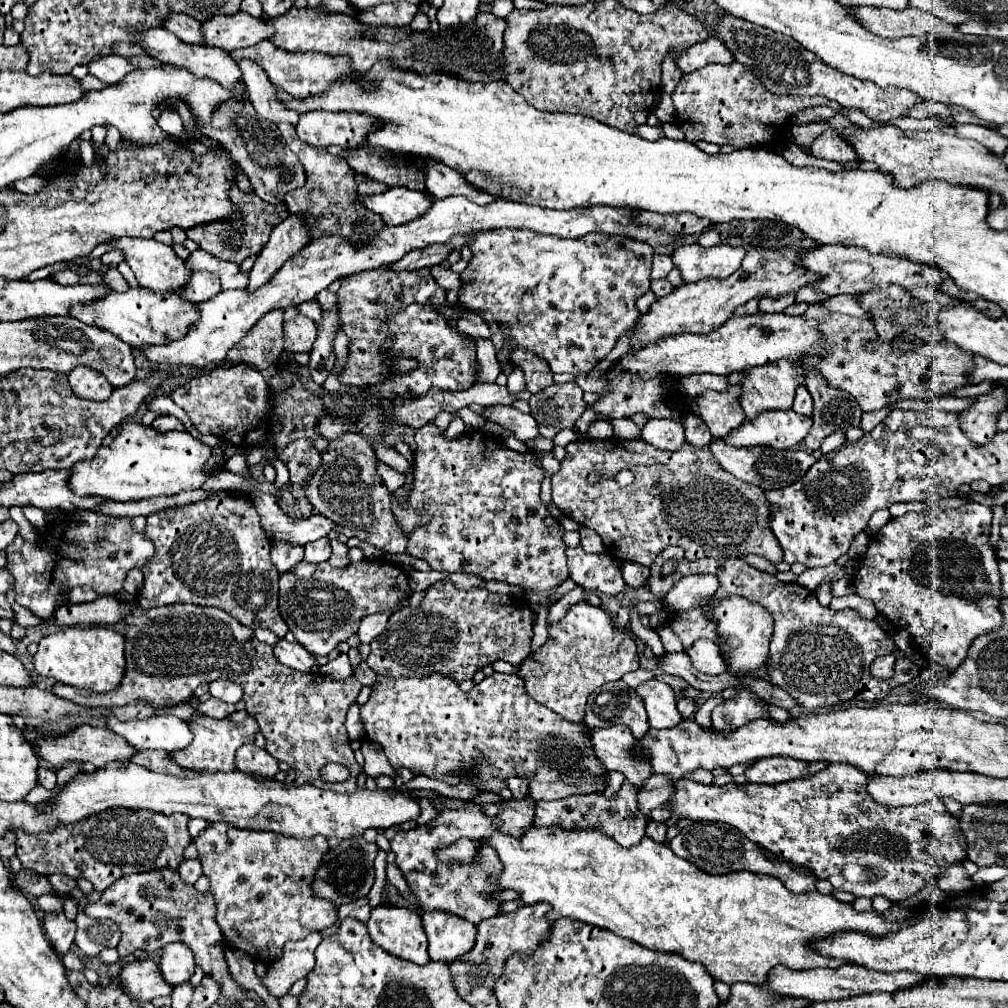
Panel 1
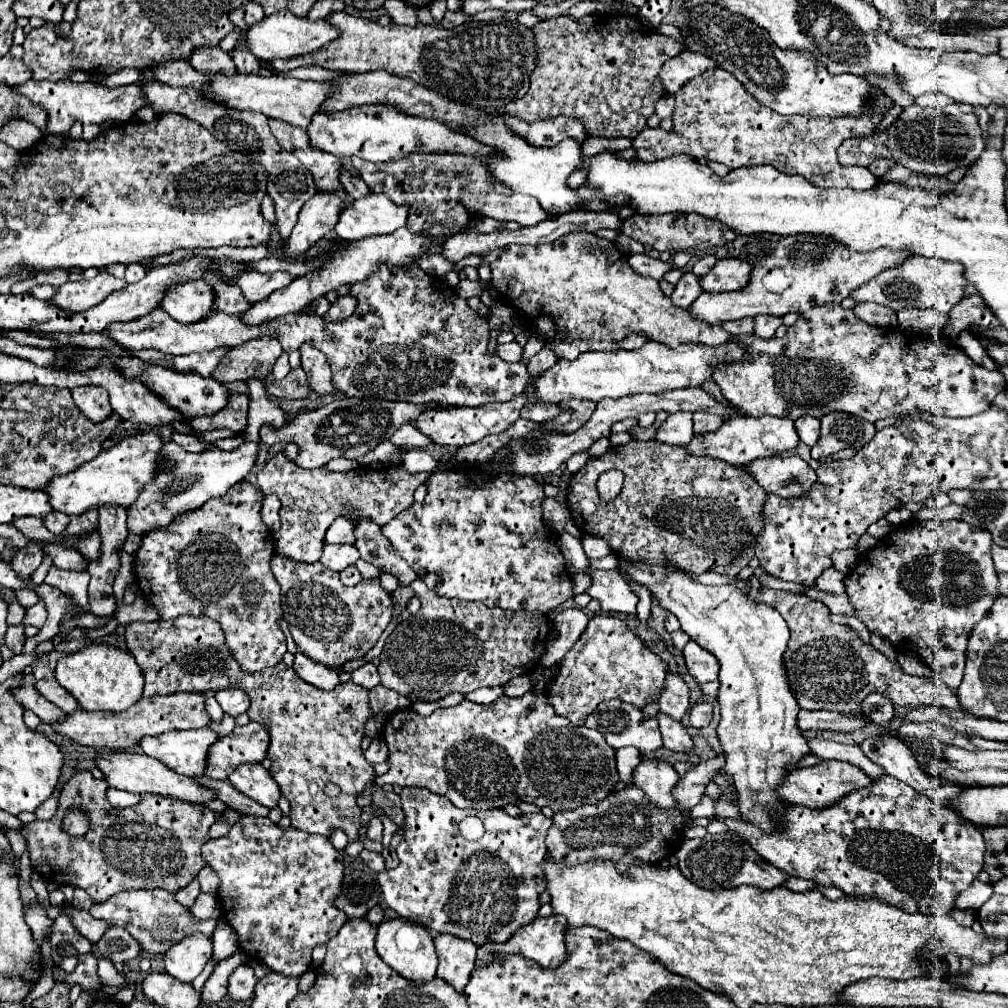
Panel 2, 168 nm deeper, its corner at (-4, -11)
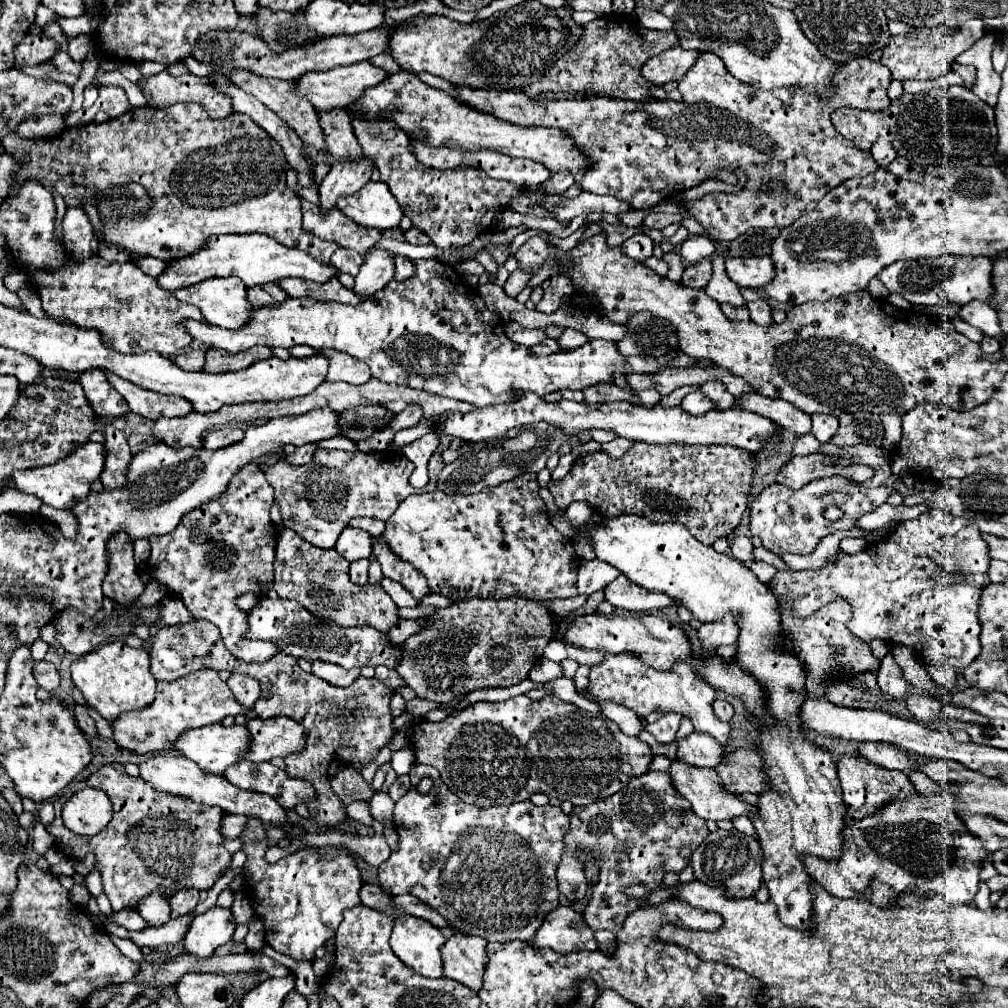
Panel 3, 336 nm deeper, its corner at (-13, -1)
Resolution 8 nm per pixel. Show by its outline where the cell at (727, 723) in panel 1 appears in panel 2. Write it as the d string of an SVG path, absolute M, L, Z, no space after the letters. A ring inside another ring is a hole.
M617 557L617 569L627 573L629 579L633 579L635 583L645 585L649 593L659 601L659 605L679 619L681 629L701 647L705 649L709 647L711 653L715 653L715 657L719 659L721 669L718 675L720 688L717 700L720 705L721 719L717 727L717 735L727 755L723 773L733 783L731 789L737 797L739 815L765 833L777 831L781 827L779 817L783 815L783 805L785 805L785 801L777 793L777 787L785 781L785 775L791 769L795 769L795 765L809 753L809 745L805 737L801 735L801 729L797 727L799 705L789 689L787 673L783 667L783 653L789 641L787 623L773 607L751 601L741 589L729 587L729 585L727 587L701 585L695 579L691 579L685 569L673 567L669 563L649 565L643 561L627 561Z

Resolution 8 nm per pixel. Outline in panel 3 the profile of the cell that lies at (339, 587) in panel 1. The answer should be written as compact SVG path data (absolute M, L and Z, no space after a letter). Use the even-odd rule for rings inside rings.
M284 529L278 535L274 591L282 599L302 603L316 619L334 621L340 627L356 627L358 623L366 623L370 627L378 627L378 631L388 633L390 627L398 621L398 607L382 589L382 585L368 583L366 587L356 587L348 577L348 561L342 555L338 555L334 549L318 549L310 545L290 529Z

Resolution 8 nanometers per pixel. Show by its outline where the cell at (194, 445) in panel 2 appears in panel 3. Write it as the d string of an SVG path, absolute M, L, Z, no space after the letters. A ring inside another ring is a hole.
M222 427L222 429L214 429L206 435L206 439L202 441L202 447L206 449L218 449L218 447L228 447L230 443L236 443L244 437L244 431L240 427Z

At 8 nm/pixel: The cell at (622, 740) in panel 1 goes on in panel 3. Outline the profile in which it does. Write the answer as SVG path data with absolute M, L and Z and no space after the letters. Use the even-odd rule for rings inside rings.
M672 761L670 765L670 779L674 783L674 789L692 803L692 809L698 817L702 819L712 819L712 821L720 821L720 819L732 819L738 815L750 815L756 811L754 805L748 805L740 799L736 799L732 793L724 791L720 785L720 779L716 775L716 771L710 771L706 767L690 767L686 763L676 763Z

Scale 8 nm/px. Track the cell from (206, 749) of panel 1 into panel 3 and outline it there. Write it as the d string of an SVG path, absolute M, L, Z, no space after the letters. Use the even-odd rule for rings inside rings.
M290 717L250 719L246 723L250 741L248 751L242 753L250 761L270 761L274 757L286 757L288 753L304 747L304 729Z

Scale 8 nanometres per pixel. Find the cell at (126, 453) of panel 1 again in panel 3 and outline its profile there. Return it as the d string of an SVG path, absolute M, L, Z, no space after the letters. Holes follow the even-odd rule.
M86 443L84 447L78 447L66 459L54 465L36 467L28 471L14 471L12 479L22 493L36 495L42 503L56 509L72 509L78 501L90 495L90 485L96 479L100 479L100 473L104 471L104 459L106 459L106 451L102 443Z

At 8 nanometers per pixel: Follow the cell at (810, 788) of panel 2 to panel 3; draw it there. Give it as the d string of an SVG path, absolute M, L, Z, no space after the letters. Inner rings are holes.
M858 755L838 757L838 777L842 783L842 795L846 805L846 825L852 825L854 821L874 813L890 799L904 797L914 791L914 785L908 781L906 775L902 775L902 771L882 771L880 767L874 767L874 763L866 763L866 759L858 759Z

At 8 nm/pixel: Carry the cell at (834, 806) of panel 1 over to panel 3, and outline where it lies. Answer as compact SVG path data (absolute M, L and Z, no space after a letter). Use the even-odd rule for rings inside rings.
M914 791L910 799L898 799L898 803L890 803L890 807L882 807L878 815L868 815L866 819L858 819L854 825L846 825L842 829L844 845L842 855L838 859L818 859L816 855L802 855L802 863L806 873L820 883L828 893L848 899L866 893L870 901L878 907L890 905L898 893L914 893L920 897L934 897L942 895L950 903L968 903L980 883L980 869L982 859L988 855L984 849L984 841L972 835L966 825L956 817L952 809L952 799L946 791L938 791L932 795L922 795Z

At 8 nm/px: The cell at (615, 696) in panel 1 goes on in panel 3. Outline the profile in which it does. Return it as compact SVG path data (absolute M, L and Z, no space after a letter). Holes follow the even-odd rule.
M666 713L658 721L648 723L646 731L652 733L658 743L672 743L676 739L676 731L678 731L680 719L682 719L682 715L678 715L678 713Z

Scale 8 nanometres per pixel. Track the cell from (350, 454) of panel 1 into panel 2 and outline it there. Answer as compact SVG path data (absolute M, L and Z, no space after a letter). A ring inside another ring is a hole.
M363 521L355 525L357 525L355 545L363 561L375 565L383 573L395 575L399 579L399 585L403 587L411 585L417 579L417 573L413 573L413 569L409 569L409 565L405 565L405 561L401 561L397 553L393 553L389 539L381 533L381 529L377 529L377 525L373 525L373 521Z

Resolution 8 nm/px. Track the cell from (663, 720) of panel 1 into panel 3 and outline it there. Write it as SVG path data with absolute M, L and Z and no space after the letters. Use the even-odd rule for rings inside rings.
M692 731L688 737L676 741L678 741L678 759L694 767L714 769L724 755L716 739L710 739L710 735L700 735L698 731Z

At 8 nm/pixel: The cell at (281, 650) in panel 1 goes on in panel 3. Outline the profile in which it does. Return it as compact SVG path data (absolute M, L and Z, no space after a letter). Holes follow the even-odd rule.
M320 659L312 661L312 673L336 687L348 687L356 677L360 677L360 669L344 669Z

